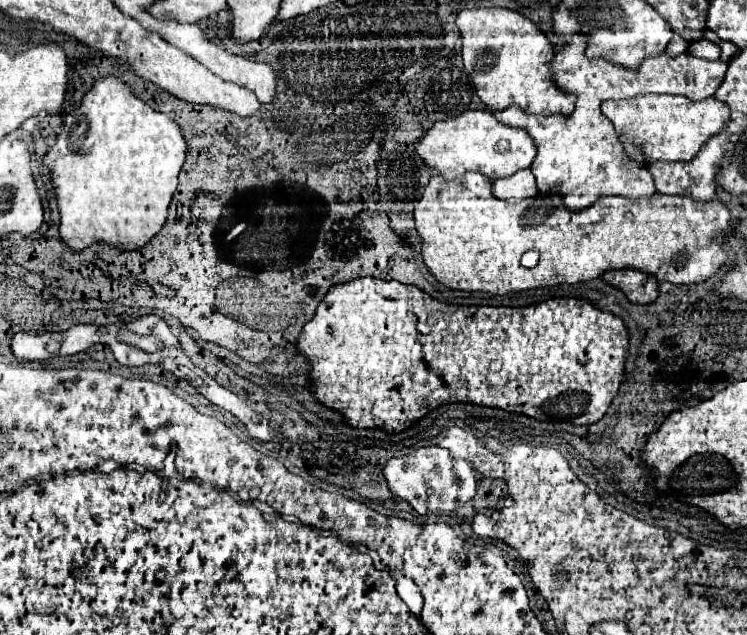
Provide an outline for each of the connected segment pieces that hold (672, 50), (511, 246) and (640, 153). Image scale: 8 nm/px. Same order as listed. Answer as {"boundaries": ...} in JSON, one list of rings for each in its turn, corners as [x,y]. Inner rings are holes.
{"boundaries":[[[[673,35],[671,43],[667,45],[667,55],[669,55],[669,57],[677,57],[677,55],[681,55],[681,53],[685,53],[685,51],[687,51],[685,41],[681,41],[681,37]]],[[[469,173],[469,181],[463,185],[459,181],[445,181],[443,177],[431,177],[429,185],[423,191],[423,197],[415,203],[415,229],[421,237],[421,255],[423,255],[423,263],[425,267],[433,273],[433,277],[445,285],[447,289],[453,291],[483,291],[483,293],[491,293],[491,295],[507,295],[507,293],[517,293],[517,291],[525,291],[525,289],[537,289],[537,287],[553,287],[553,285],[575,285],[575,283],[583,283],[583,281],[591,281],[601,277],[605,271],[613,271],[613,269],[637,269],[643,273],[653,275],[657,281],[669,281],[675,285],[691,285],[691,283],[701,283],[705,279],[709,279],[711,275],[715,275],[719,271],[721,265],[725,265],[727,261],[727,253],[723,249],[723,239],[721,235],[727,233],[727,229],[731,227],[731,215],[729,209],[721,203],[721,201],[689,201],[689,197],[665,197],[655,193],[653,197],[647,197],[645,201],[629,201],[627,197],[601,197],[601,201],[597,201],[593,207],[583,209],[583,211],[567,211],[563,207],[561,197],[549,197],[549,195],[537,195],[531,197],[527,201],[521,203],[505,203],[497,197],[491,195],[491,179],[481,175],[481,173]],[[529,249],[537,249],[541,253],[539,265],[535,269],[525,269],[521,267],[521,255]]],[[[639,95],[621,101],[605,101],[601,113],[613,123],[627,155],[637,163],[691,161],[709,137],[729,121],[729,109],[715,97],[689,101],[673,95]]]]}

